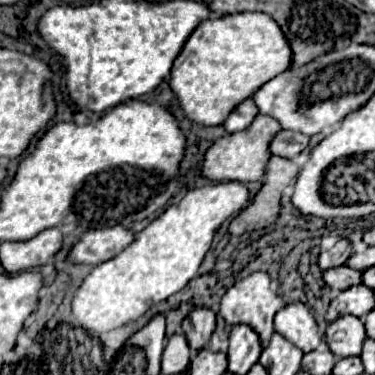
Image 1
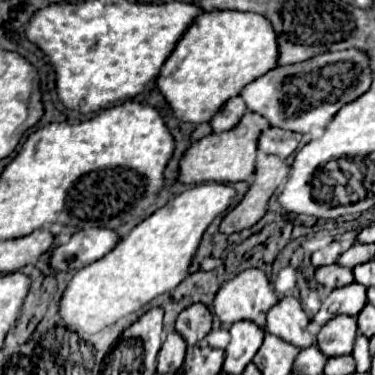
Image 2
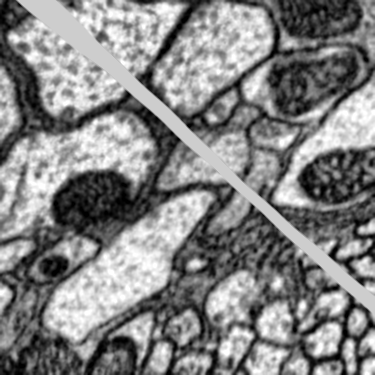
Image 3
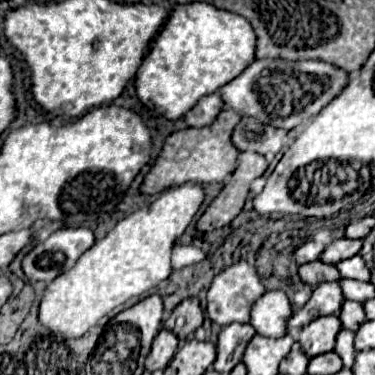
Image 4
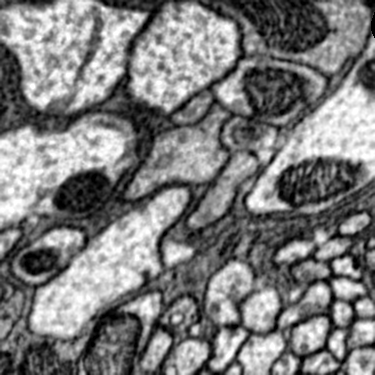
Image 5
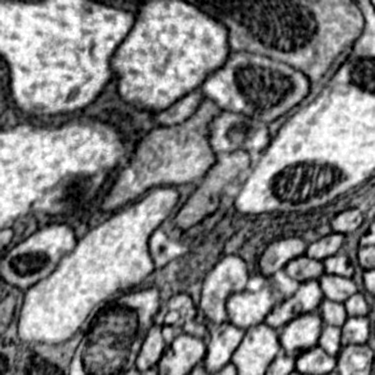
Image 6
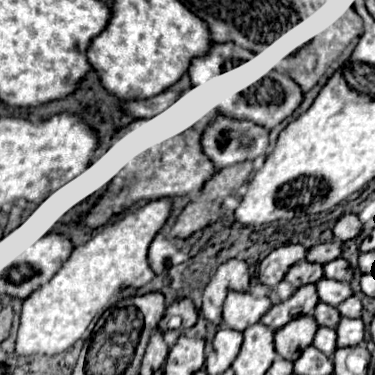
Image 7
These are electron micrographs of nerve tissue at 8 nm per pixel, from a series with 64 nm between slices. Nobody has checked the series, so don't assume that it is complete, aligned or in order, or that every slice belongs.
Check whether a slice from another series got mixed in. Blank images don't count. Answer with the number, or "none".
none

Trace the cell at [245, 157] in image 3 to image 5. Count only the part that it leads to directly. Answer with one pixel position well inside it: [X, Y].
[188, 155]

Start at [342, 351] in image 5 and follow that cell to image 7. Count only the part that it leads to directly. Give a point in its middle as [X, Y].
[325, 337]

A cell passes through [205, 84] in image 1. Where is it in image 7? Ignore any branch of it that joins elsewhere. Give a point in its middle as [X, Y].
[148, 47]

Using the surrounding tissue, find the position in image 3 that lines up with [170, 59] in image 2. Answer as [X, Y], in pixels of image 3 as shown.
[175, 54]

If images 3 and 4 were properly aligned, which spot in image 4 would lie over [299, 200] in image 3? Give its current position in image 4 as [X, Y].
[295, 204]

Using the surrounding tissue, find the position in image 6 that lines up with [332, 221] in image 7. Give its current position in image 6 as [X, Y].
[323, 212]

